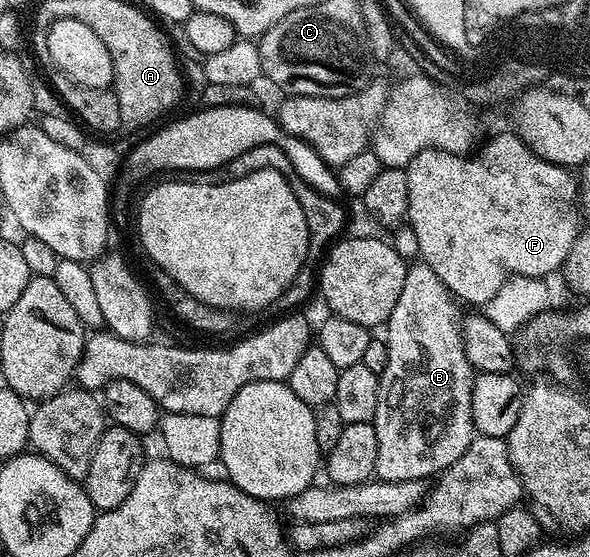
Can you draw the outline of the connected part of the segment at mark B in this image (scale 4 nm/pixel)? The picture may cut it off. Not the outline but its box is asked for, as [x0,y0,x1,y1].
[376,262,474,481]

